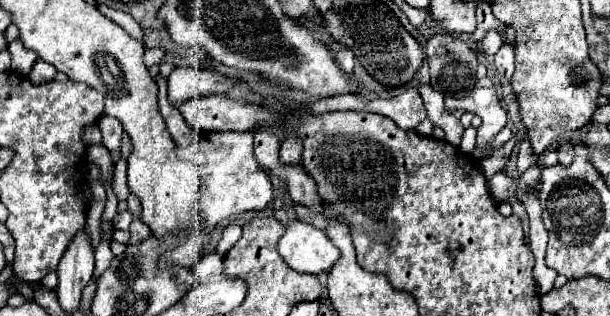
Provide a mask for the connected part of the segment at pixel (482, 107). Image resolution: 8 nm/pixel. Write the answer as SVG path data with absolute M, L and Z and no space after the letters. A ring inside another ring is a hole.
M488 77L480 79L474 91L464 99L446 97L445 107L449 111L464 109L466 112L476 113L482 117L482 125L478 129L478 139L476 139L478 147L488 143L502 127L506 127L506 111L500 107L494 83Z

